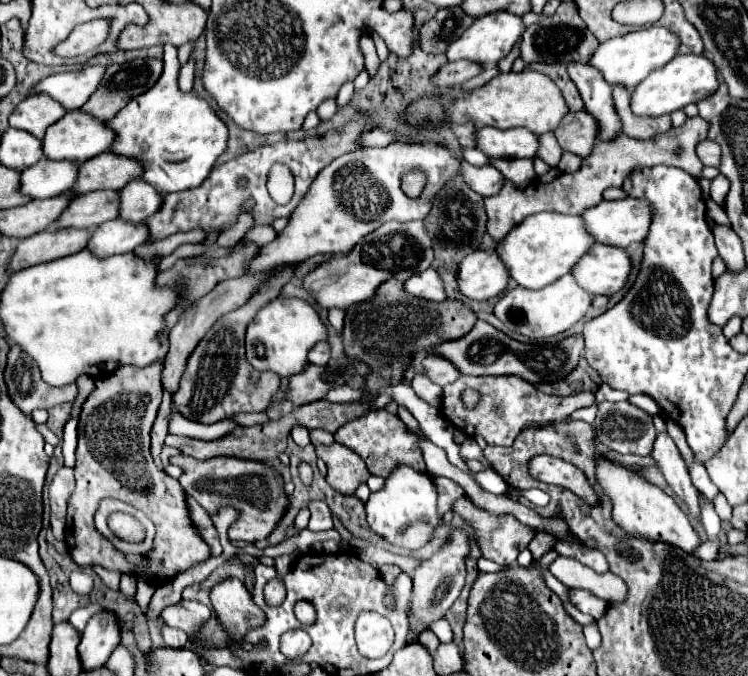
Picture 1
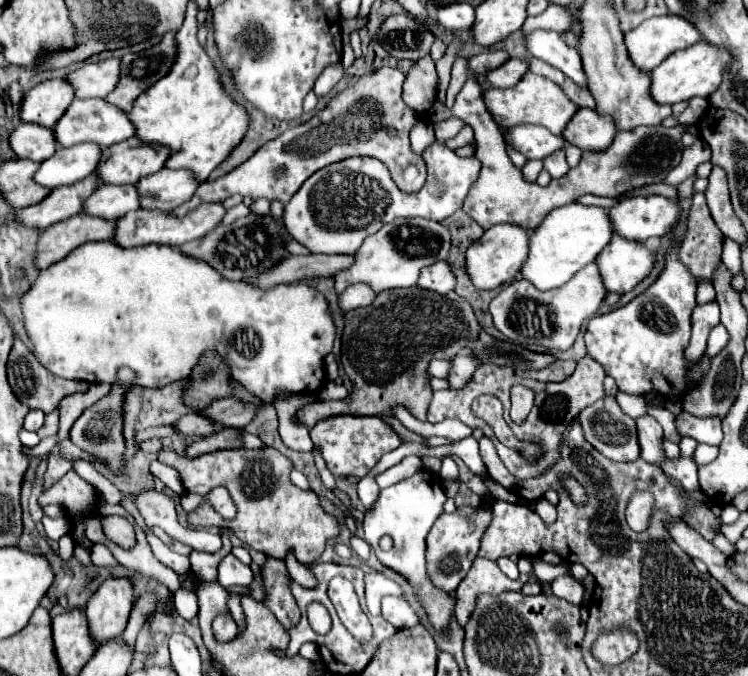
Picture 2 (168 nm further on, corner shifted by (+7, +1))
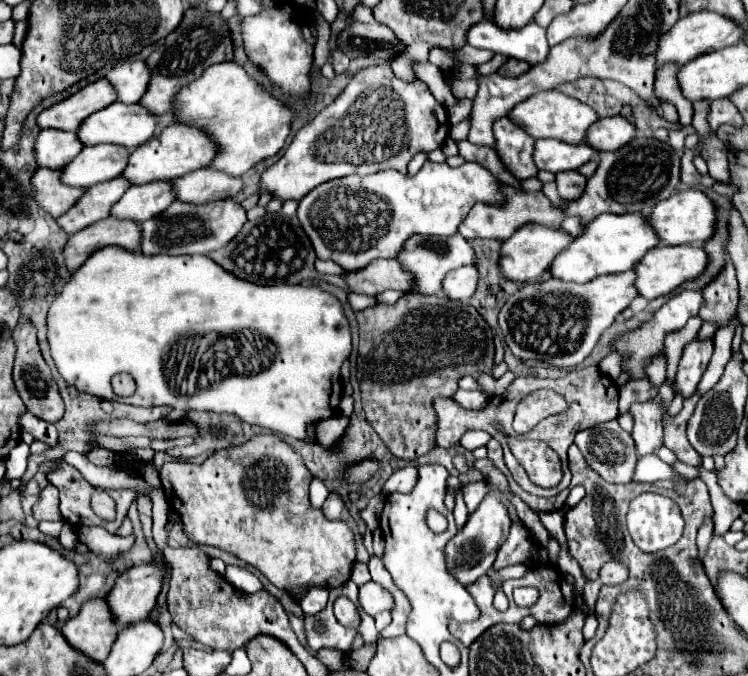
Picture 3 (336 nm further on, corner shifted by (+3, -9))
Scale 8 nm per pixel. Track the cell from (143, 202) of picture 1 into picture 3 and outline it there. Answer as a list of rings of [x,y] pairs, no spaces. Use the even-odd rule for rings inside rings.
[[[202,168],[196,172],[190,172],[182,178],[174,180],[174,194],[180,202],[192,202],[192,204],[206,204],[220,198],[236,196],[242,190],[244,182],[238,176],[228,176],[226,172]]]

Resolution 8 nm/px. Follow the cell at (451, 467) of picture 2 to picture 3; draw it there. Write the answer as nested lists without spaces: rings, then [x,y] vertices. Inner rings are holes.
[[[458,492],[458,498],[456,498],[454,516],[456,516],[456,526],[458,526],[458,528],[462,528],[462,526],[466,524],[466,520],[468,520],[468,510],[466,510],[466,506],[464,506],[464,502],[462,502],[462,494],[460,494],[460,492]]]

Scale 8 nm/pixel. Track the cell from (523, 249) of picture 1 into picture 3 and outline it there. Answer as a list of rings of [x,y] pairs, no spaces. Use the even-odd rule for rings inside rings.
[[[640,212],[632,214],[602,214],[592,220],[586,230],[566,248],[562,250],[550,266],[550,274],[566,280],[566,282],[588,282],[596,276],[604,274],[618,274],[626,270],[634,270],[634,266],[646,256],[648,250],[660,244],[656,232],[648,224],[646,216]]]

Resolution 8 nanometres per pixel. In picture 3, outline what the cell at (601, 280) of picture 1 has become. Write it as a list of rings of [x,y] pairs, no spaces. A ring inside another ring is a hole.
[[[660,244],[658,248],[650,250],[642,262],[636,266],[638,272],[638,280],[636,280],[636,288],[638,292],[648,298],[654,300],[658,296],[666,296],[672,290],[676,290],[680,284],[696,280],[708,266],[708,254],[704,252],[704,248],[696,248],[696,246],[664,246]]]

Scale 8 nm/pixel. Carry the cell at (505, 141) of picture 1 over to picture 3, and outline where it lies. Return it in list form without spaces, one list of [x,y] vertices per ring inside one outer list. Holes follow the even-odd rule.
[[[536,140],[534,162],[540,170],[564,172],[578,170],[594,154],[598,154],[588,144],[564,144],[562,140]]]

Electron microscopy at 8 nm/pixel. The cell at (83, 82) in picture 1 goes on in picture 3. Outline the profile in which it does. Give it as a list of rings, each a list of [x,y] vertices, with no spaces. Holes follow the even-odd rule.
[[[144,60],[122,64],[110,70],[106,78],[114,84],[118,100],[132,104],[138,102],[140,96],[144,96],[144,88],[148,88],[148,64],[144,64]]]

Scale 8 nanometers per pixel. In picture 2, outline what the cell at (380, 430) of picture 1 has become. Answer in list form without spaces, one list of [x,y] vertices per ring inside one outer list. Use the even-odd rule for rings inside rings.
[[[332,416],[318,422],[312,428],[310,438],[314,446],[322,448],[322,456],[336,478],[348,474],[354,474],[358,478],[366,476],[386,452],[402,444],[402,438],[380,416]]]

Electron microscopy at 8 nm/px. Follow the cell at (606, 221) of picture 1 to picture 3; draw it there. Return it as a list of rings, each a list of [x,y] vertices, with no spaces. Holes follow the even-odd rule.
[[[684,188],[682,192],[672,194],[668,200],[658,202],[648,222],[656,230],[660,242],[668,242],[672,246],[704,246],[704,242],[716,232],[716,204],[702,190]]]

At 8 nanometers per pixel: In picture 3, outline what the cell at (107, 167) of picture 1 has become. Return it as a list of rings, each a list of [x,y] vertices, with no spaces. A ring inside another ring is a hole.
[[[170,124],[160,132],[160,136],[150,138],[142,146],[134,150],[130,156],[130,164],[124,170],[124,178],[128,178],[132,184],[148,184],[154,180],[174,180],[180,178],[192,170],[200,170],[212,162],[216,156],[218,146],[216,142],[202,130],[202,128],[192,128],[184,124]]]

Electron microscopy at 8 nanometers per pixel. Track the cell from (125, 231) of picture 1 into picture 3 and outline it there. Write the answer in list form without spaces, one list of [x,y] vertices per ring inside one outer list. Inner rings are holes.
[[[230,198],[208,204],[184,204],[176,202],[168,206],[160,216],[142,224],[142,252],[144,254],[208,254],[224,248],[246,224],[246,210],[240,202]]]

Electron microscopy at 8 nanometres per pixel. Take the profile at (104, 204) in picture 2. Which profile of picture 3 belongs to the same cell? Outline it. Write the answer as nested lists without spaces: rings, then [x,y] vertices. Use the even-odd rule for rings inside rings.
[[[172,180],[132,186],[120,198],[120,202],[116,202],[116,206],[112,208],[110,214],[114,218],[134,220],[134,222],[142,224],[144,220],[164,212],[164,208],[168,208],[168,204],[172,204],[174,200],[176,198],[172,192]]]

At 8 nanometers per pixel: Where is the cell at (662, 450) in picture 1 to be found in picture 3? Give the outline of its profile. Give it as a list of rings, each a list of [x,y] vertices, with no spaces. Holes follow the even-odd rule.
[[[652,398],[646,402],[634,402],[630,406],[630,414],[634,418],[632,438],[636,442],[638,452],[652,454],[662,446],[662,414],[666,404],[660,398]]]

